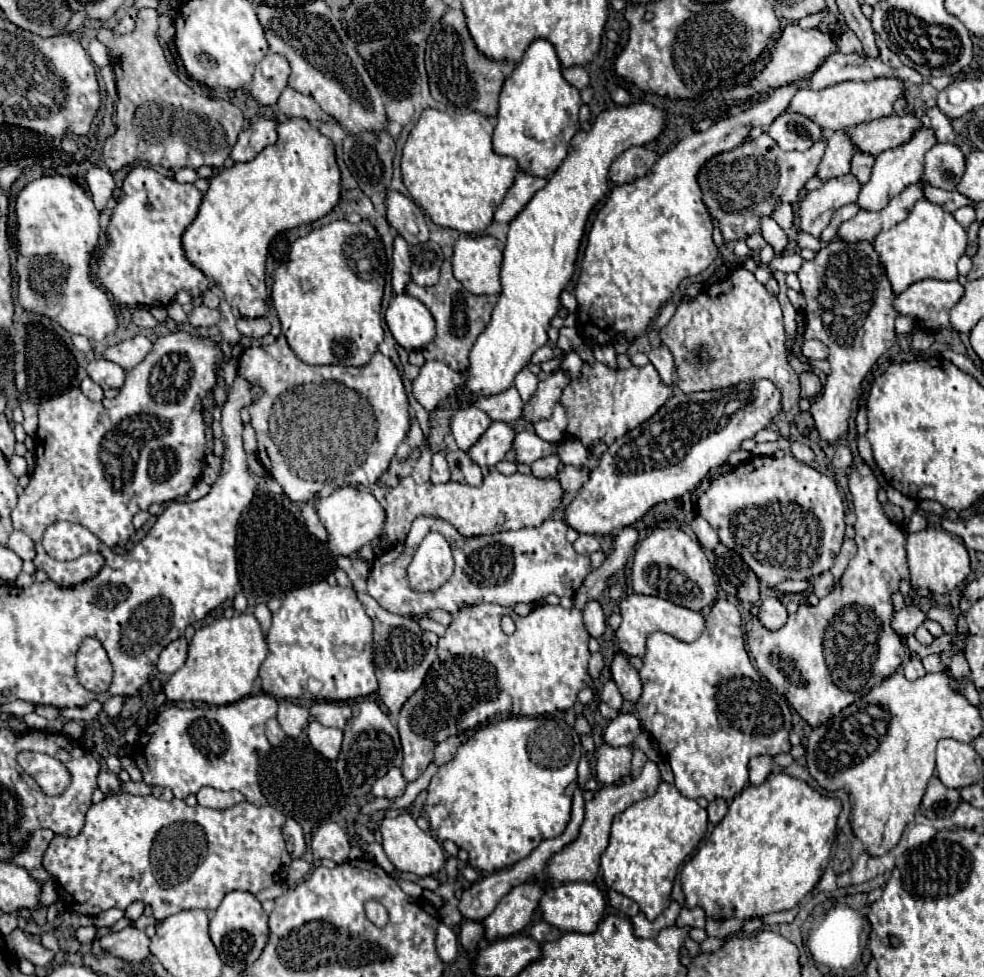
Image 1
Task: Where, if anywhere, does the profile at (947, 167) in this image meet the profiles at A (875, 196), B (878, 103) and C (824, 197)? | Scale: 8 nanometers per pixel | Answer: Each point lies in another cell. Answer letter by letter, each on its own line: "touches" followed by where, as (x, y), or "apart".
A: touches (923, 159)
B: apart
C: apart

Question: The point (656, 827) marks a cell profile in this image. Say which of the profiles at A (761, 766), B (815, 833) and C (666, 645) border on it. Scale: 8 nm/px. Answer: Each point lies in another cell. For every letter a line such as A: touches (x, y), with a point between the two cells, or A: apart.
A: apart
B: touches (691, 854)
C: touches (682, 793)

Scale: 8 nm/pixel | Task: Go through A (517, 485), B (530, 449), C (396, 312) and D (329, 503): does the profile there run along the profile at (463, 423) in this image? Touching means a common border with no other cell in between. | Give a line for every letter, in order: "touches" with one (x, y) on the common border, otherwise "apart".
A: apart
B: apart
C: apart
D: apart

